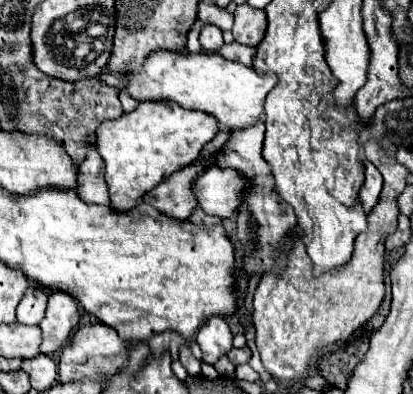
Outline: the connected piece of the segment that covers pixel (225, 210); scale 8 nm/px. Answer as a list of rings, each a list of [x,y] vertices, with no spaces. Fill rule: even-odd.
[[[214,164],[198,176],[194,188],[198,194],[198,204],[204,212],[230,218],[240,206],[242,192],[250,188],[250,180],[246,180],[234,168],[222,168]]]

